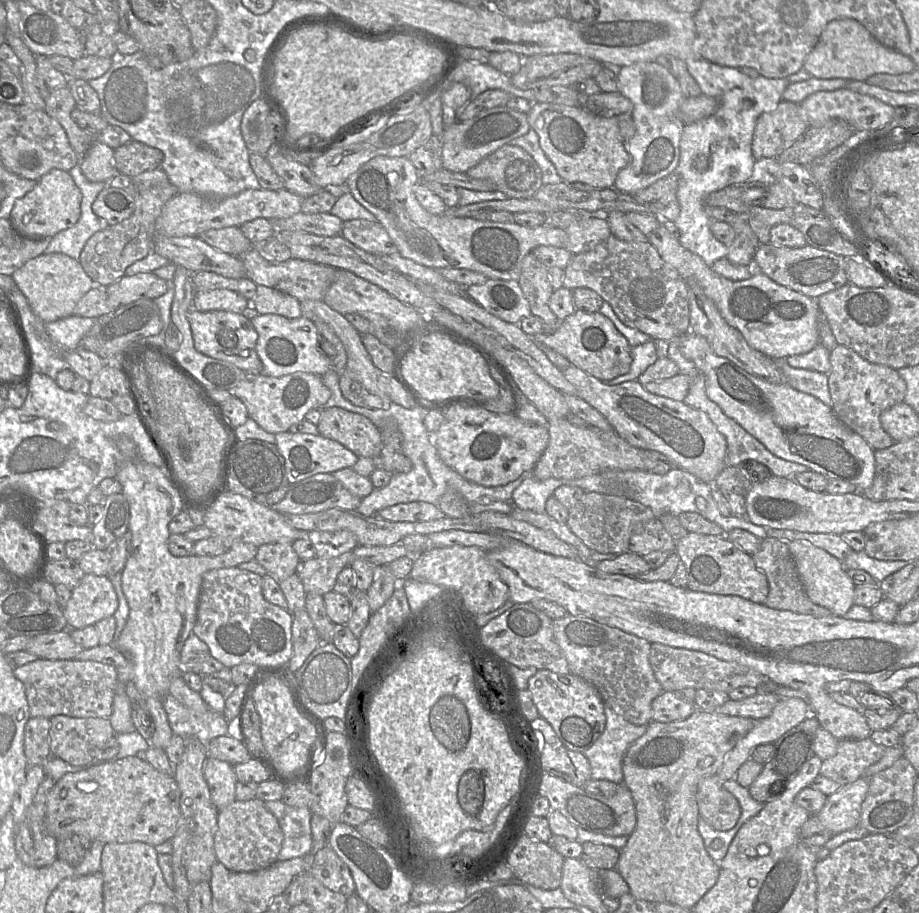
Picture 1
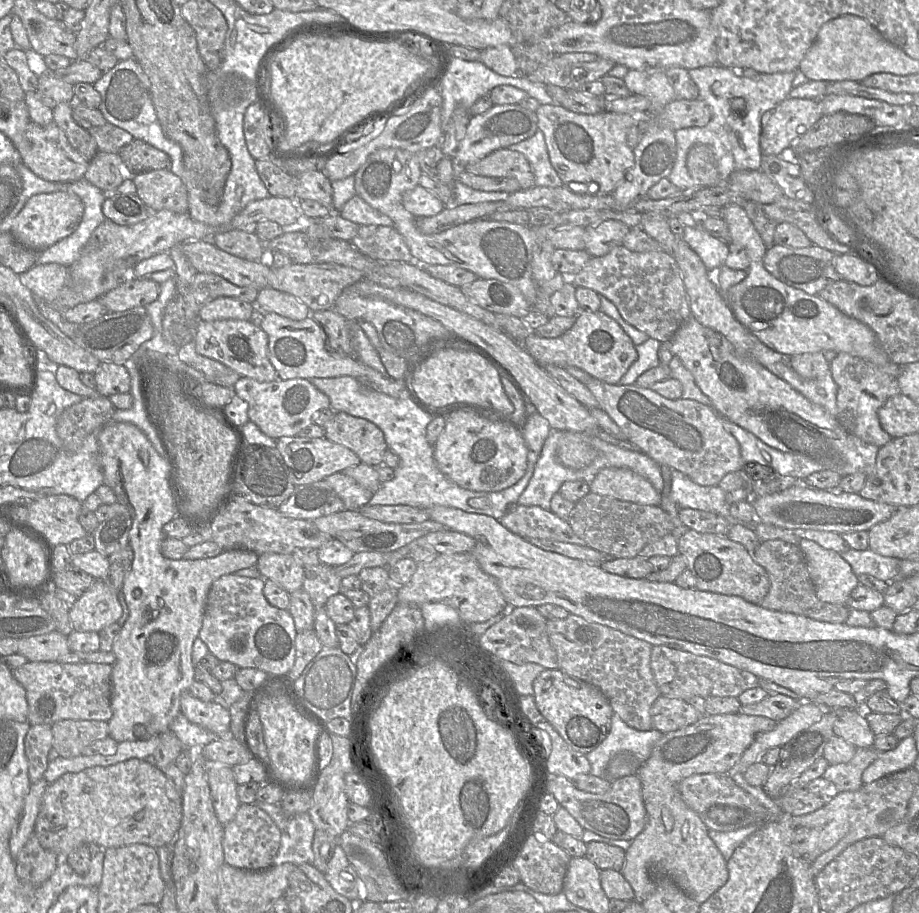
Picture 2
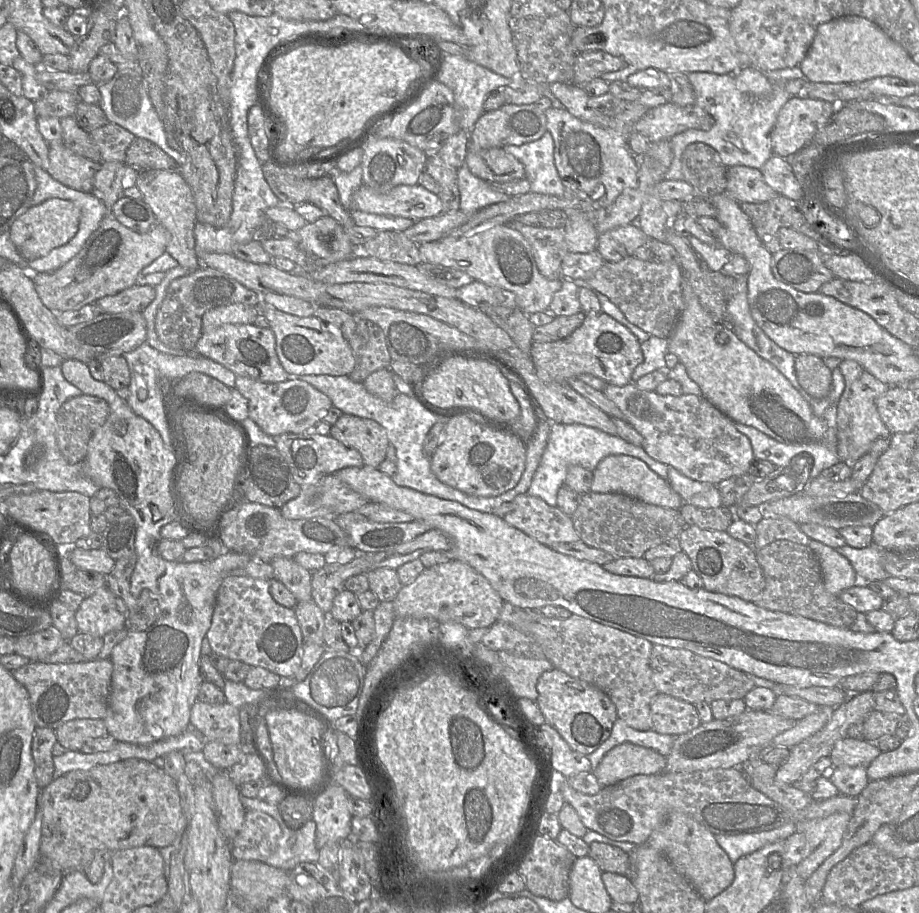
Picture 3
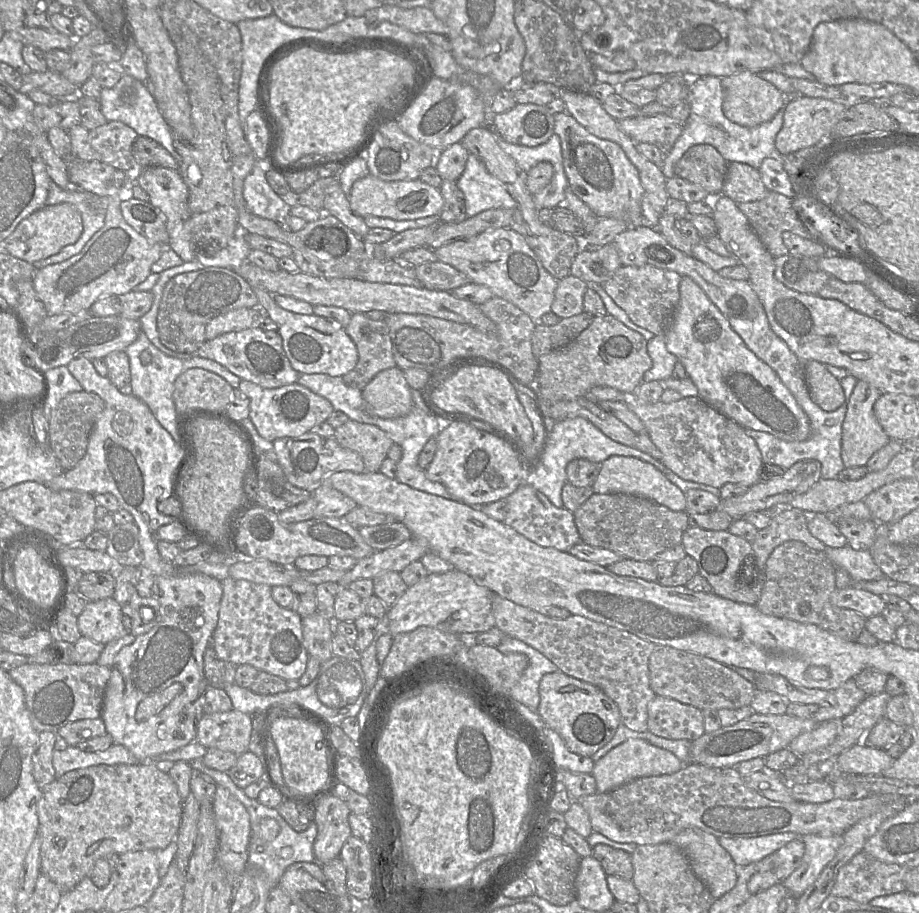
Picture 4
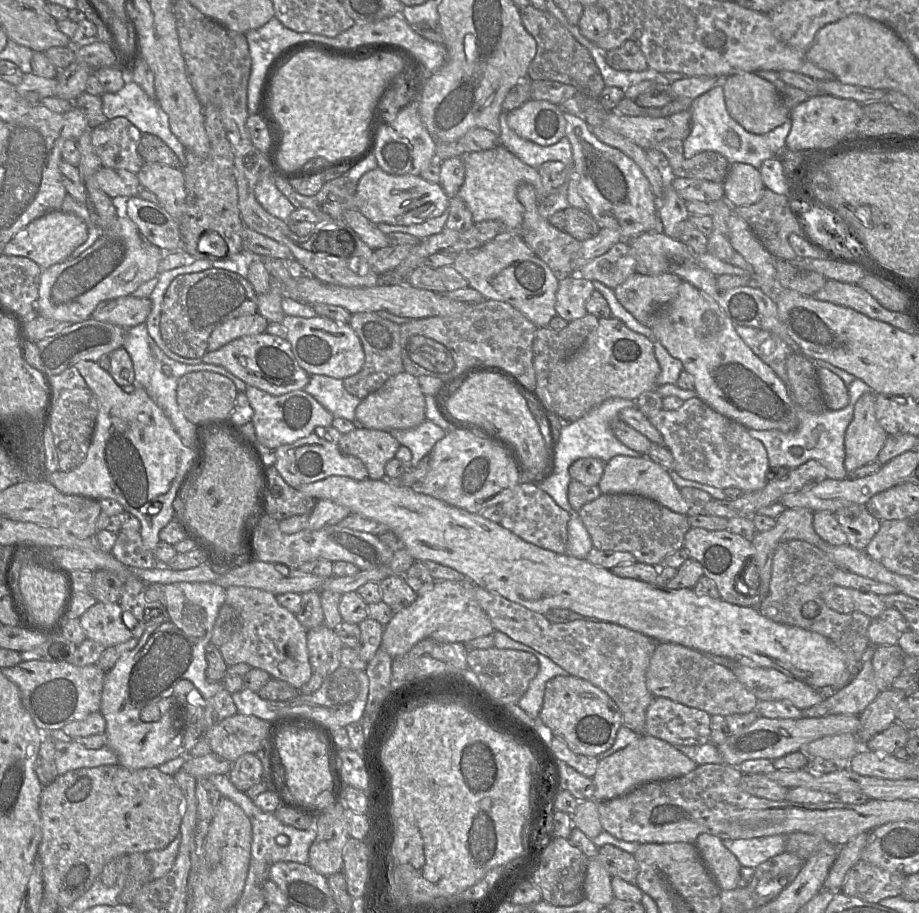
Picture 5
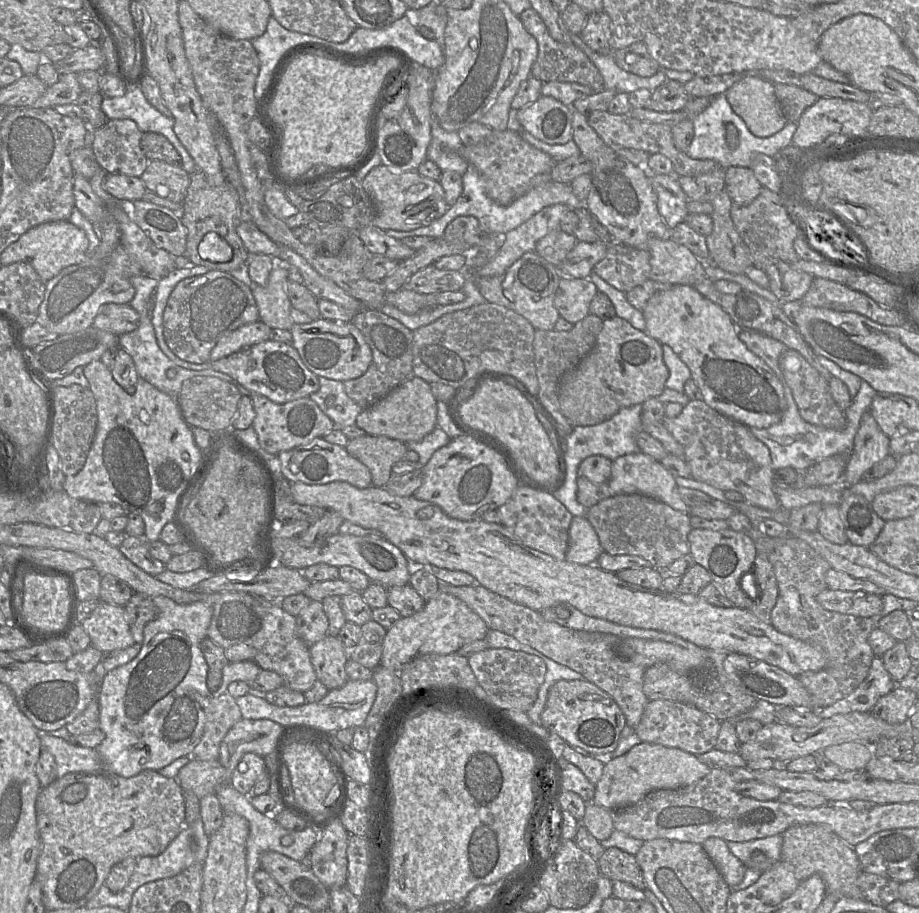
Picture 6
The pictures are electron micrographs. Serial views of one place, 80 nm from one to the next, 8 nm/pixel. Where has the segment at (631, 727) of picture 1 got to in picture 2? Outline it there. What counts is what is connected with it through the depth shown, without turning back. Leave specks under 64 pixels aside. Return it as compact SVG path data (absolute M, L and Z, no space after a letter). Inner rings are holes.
M613 713L606 738L585 755L590 763L590 774L606 777L607 766L618 753L631 753L641 761L647 760L654 744L662 735L654 728L647 731L631 728L618 714Z

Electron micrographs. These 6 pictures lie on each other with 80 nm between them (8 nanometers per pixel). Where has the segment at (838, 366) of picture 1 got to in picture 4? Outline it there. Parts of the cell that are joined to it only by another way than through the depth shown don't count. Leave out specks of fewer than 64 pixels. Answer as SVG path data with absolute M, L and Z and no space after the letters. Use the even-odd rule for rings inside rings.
M858 380L847 403L842 424L841 459L845 468L865 466L872 455L885 446L890 438L882 429L874 414L874 403L882 392L864 380Z

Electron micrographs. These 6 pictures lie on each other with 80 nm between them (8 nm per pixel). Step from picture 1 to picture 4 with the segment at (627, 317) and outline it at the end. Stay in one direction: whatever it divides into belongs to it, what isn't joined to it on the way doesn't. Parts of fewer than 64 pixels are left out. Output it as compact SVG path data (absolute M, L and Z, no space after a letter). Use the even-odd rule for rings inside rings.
M650 264L639 267L622 265L601 286L634 324L654 335L664 335L680 300L681 279L676 272Z

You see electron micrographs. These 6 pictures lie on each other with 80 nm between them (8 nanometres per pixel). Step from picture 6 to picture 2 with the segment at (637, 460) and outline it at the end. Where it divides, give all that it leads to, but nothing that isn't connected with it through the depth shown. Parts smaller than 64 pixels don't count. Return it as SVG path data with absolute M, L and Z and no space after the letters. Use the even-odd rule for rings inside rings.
M604 468L589 484L590 492L622 501L659 506L661 493L639 474L627 468Z

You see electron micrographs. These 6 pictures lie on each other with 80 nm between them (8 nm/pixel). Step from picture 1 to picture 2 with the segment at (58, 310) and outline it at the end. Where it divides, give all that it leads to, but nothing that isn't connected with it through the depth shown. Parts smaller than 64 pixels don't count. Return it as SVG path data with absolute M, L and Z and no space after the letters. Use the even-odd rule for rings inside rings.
M57 263L35 264L19 278L37 298L52 303L65 286L68 272L69 267Z

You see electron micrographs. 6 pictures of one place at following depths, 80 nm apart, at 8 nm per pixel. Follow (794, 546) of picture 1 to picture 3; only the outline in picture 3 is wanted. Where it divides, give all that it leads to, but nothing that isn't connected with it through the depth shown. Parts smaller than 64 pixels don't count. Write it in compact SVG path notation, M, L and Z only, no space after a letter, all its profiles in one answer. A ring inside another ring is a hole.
M811 540L808 547L819 560L824 587L830 594L839 596L842 591L860 582L851 563L836 549L816 540Z

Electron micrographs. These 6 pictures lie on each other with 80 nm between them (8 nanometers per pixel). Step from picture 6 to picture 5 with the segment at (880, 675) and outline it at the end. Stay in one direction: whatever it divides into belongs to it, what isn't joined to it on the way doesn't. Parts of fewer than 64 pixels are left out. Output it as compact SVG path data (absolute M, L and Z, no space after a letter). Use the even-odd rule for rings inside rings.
M866 659L861 670L845 686L830 691L822 703L801 711L804 717L815 718L836 714L859 715L881 691L876 682L872 659Z

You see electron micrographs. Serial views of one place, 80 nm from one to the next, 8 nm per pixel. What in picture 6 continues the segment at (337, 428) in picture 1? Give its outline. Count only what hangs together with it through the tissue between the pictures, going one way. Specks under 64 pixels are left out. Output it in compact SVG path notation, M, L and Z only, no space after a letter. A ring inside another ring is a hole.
M363 435L348 441L346 451L369 469L372 485L385 487L392 475L392 466L402 460L407 445L386 436Z

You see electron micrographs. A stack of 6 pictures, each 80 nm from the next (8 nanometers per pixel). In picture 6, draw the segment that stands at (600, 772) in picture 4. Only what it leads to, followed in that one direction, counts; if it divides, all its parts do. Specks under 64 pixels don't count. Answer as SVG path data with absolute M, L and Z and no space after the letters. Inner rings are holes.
M640 741L624 755L604 763L592 802L609 811L620 810L639 802L650 792L691 785L705 777L710 769L710 765L684 750Z

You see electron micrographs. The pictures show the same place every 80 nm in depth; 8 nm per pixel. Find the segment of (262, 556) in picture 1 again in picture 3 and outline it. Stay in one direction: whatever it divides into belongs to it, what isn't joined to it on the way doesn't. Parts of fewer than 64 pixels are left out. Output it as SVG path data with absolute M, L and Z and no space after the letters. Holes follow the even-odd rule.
M274 558L270 564L274 579L286 586L297 603L312 600L312 572L297 564L293 558Z

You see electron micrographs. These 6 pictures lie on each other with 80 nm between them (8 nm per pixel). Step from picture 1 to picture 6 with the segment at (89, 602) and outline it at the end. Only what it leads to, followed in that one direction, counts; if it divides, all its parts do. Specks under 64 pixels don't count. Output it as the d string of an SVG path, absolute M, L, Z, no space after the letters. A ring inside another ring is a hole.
M101 603L88 618L81 622L81 626L90 637L92 646L102 653L125 649L135 643L124 607L118 605Z

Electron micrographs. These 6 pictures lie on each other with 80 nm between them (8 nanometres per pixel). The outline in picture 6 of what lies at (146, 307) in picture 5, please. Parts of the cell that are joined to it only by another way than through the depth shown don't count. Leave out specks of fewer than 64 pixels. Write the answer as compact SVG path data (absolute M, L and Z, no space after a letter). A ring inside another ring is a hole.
M108 303L100 307L93 326L120 336L137 329L139 318L138 312L130 304Z

